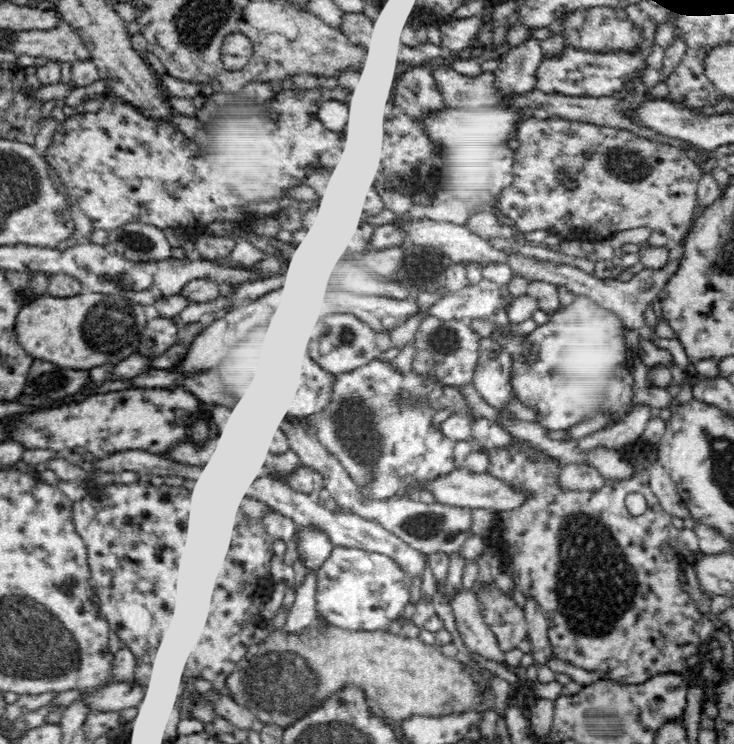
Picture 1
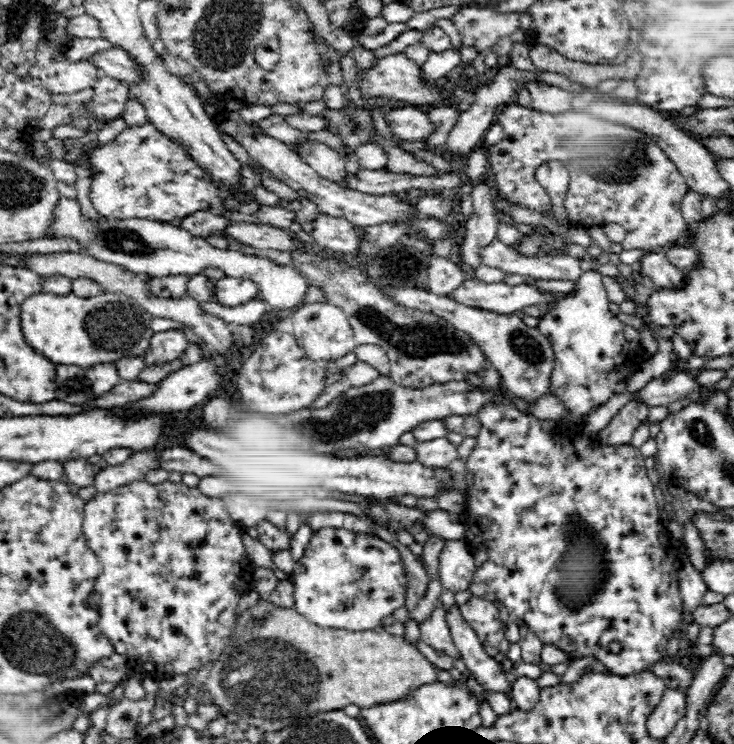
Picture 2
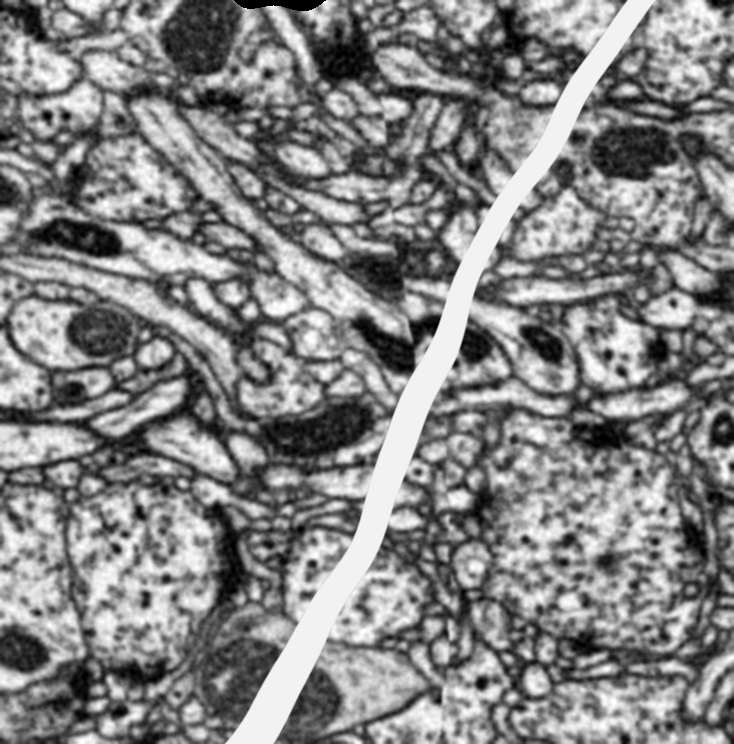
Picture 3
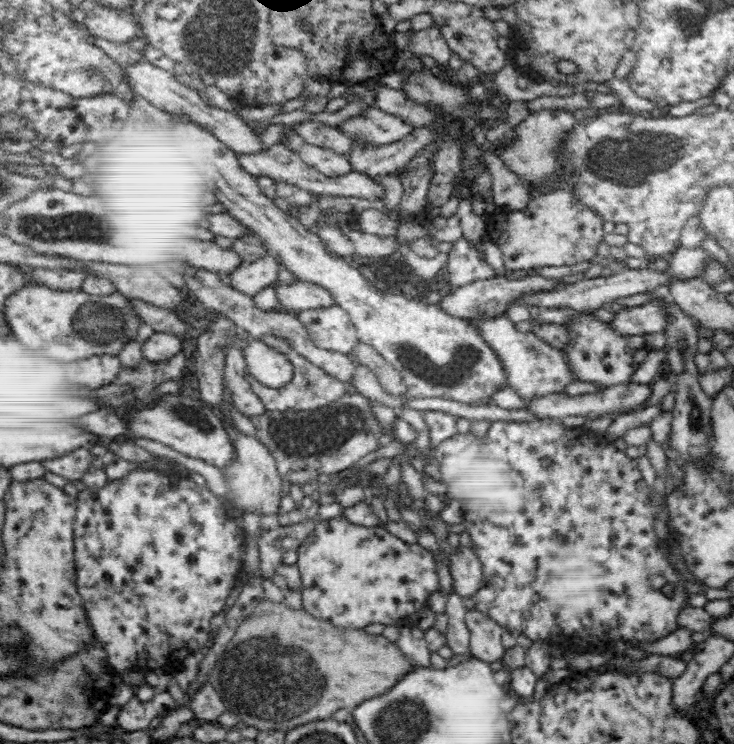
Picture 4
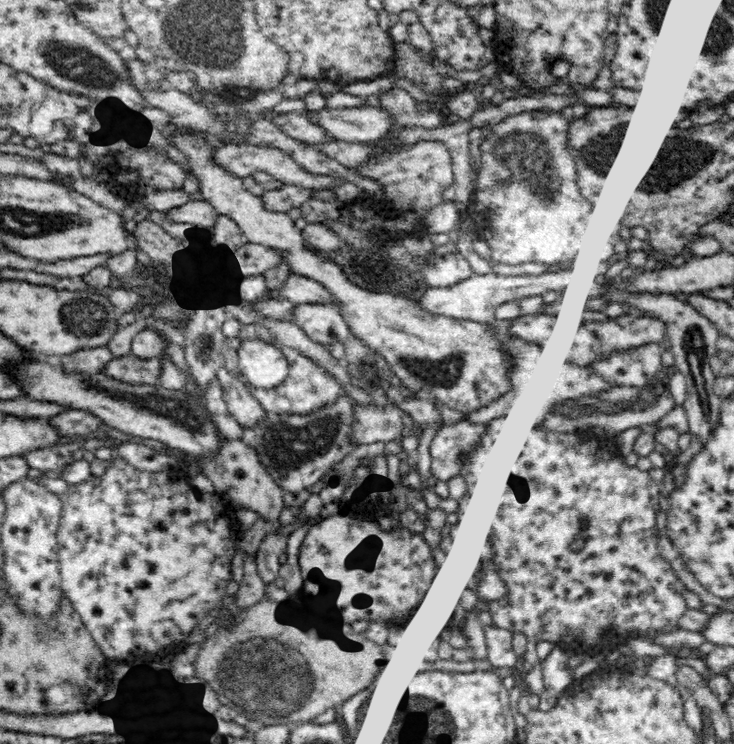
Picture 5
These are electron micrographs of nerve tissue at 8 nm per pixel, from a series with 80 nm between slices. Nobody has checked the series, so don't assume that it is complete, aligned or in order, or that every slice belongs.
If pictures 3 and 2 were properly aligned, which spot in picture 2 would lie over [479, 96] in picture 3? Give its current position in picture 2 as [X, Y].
[490, 113]

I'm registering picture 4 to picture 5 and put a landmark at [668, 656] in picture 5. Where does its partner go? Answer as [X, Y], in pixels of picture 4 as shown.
[660, 653]

